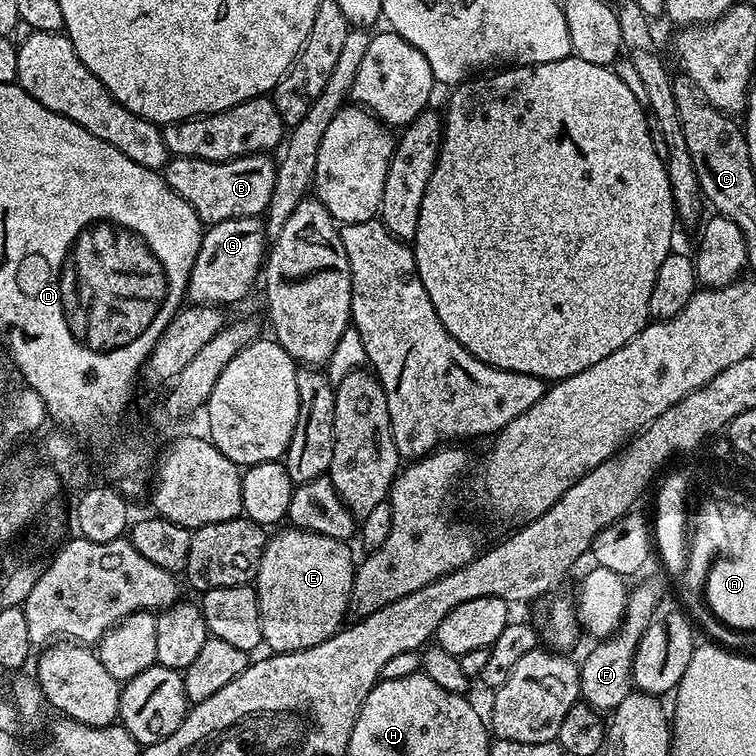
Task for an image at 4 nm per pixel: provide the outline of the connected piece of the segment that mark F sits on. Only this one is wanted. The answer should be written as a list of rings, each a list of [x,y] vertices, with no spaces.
[[[640,584],[628,593],[628,600],[624,603],[624,621],[611,636],[601,639],[584,656],[584,661],[579,661],[580,669],[580,700],[589,704],[596,712],[611,714],[619,706],[622,698],[633,691],[632,667],[634,654],[638,650],[638,642],[650,626],[650,622],[657,615],[656,592],[648,584]]]

